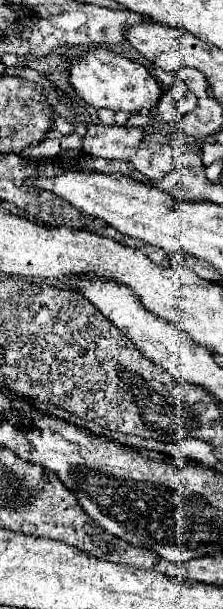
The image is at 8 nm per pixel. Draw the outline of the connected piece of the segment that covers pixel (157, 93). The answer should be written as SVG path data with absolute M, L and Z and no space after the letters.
M97 48L93 52L87 52L83 58L71 60L69 82L75 94L85 100L85 104L93 108L109 108L113 112L123 110L129 114L137 114L141 110L151 110L157 106L163 94L159 84L149 76L149 72L141 64L113 54L107 48Z

